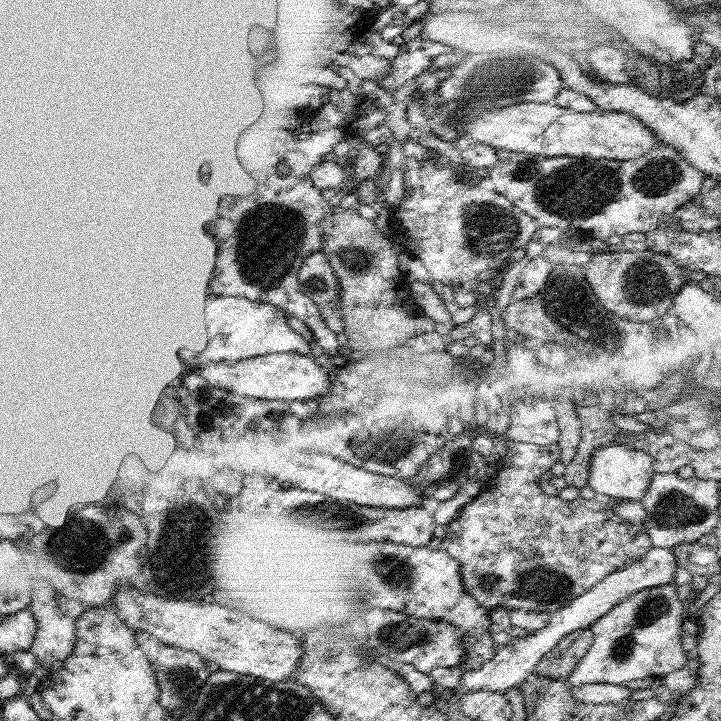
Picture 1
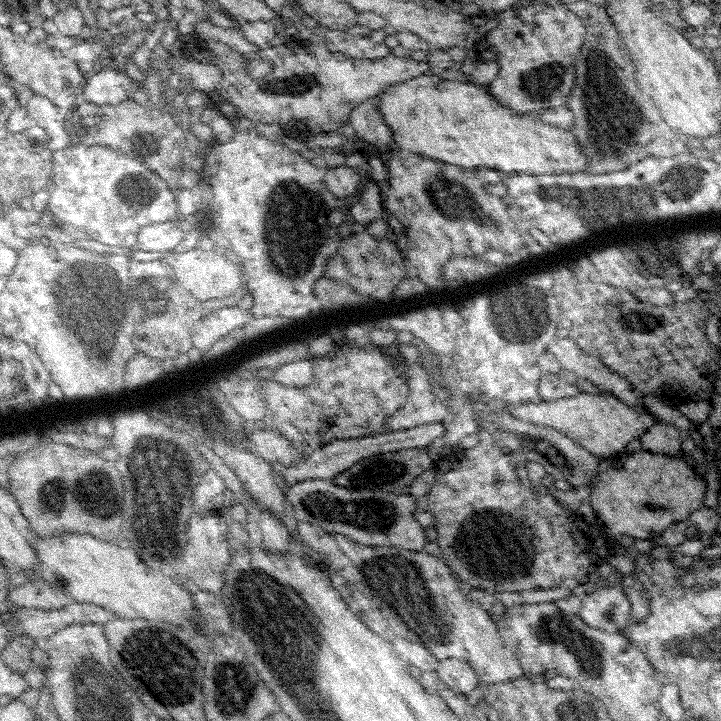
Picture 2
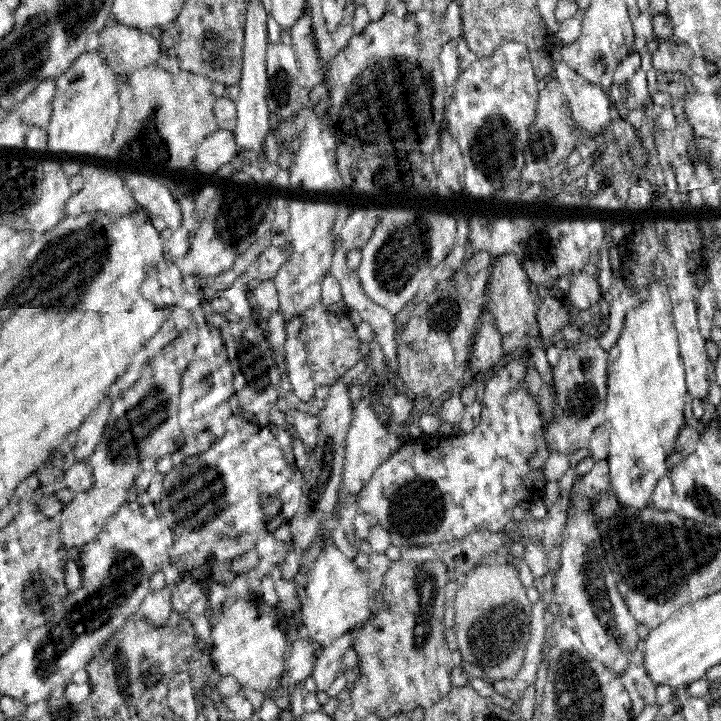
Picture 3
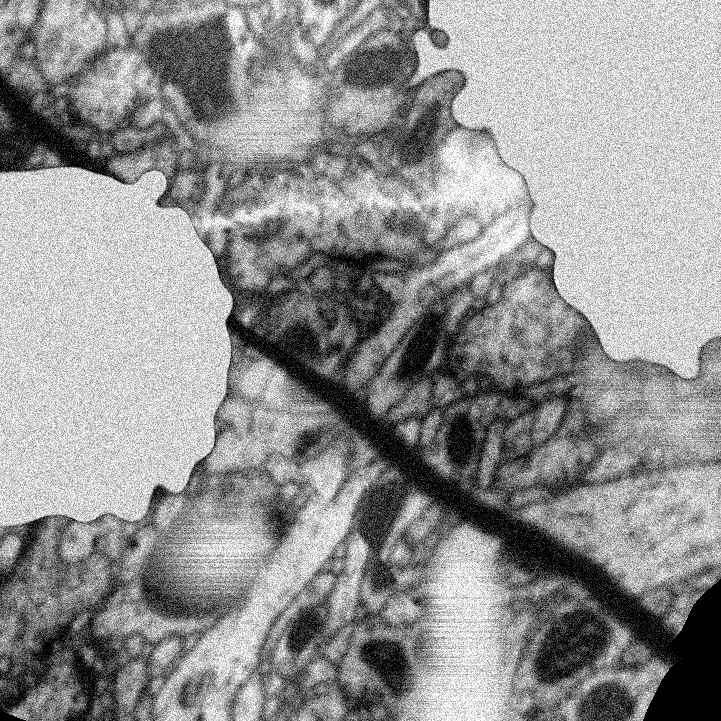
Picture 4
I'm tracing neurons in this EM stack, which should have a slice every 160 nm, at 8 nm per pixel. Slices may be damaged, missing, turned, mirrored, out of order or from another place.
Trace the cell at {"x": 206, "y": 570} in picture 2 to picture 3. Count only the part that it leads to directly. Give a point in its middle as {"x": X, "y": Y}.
{"x": 108, "y": 193}

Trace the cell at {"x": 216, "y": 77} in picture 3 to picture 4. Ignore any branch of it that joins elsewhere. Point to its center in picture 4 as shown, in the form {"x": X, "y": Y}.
{"x": 313, "y": 716}

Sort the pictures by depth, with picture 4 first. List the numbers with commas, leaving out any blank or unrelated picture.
4, 3, 2, 1

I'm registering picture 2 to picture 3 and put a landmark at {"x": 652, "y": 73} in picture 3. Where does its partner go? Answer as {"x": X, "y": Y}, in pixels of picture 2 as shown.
{"x": 80, "y": 26}

